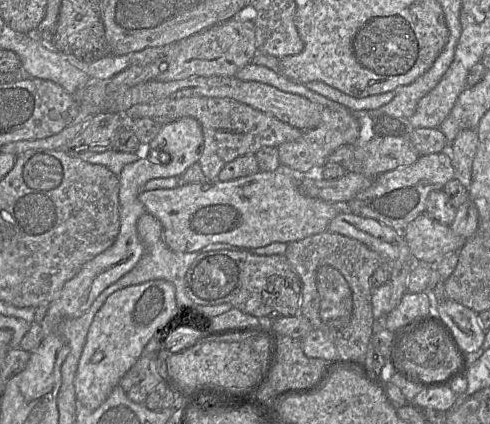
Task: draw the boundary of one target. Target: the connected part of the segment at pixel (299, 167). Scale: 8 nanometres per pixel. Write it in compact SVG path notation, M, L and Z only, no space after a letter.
M324 108L321 122L313 129L303 131L299 139L277 147L281 165L290 167L298 175L313 174L325 165L327 157L340 146L358 141L359 122L350 111L336 111Z

